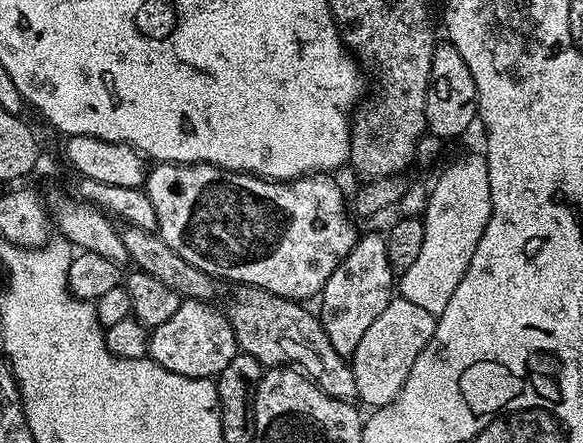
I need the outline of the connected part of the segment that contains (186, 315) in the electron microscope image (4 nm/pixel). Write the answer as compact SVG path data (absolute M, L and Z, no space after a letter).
M183 299L182 304L176 309L176 313L172 313L172 317L168 317L168 321L164 321L164 325L153 328L149 332L149 336L148 355L149 358L156 361L156 365L160 365L172 373L180 373L184 377L193 379L214 379L228 366L228 361L232 361L232 357L239 354L240 351L229 318L223 312L221 315L214 305L201 299Z

